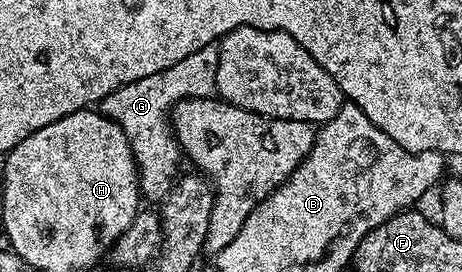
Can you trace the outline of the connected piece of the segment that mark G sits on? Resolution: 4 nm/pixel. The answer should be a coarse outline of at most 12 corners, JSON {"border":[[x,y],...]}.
{"border":[[217,45],[116,88],[100,113],[124,132],[147,203],[184,162],[172,111],[215,97]]}

